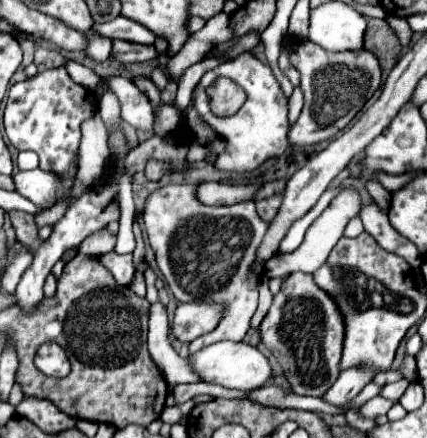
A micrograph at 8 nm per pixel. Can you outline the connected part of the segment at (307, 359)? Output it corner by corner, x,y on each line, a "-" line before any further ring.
292,273
286,277
280,293
274,295
272,307
260,325
260,337
264,347
270,349
282,365
294,393
322,397
322,393
338,379
338,361
342,355
342,317
338,317
338,307
334,307
334,301
330,301
330,297
326,297
326,293
314,285
312,275

